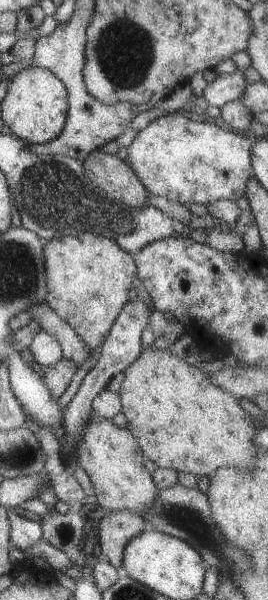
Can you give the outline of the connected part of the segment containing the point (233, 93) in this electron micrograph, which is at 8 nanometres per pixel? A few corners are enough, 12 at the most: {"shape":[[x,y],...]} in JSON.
{"shape":[[241,69],[218,74],[203,98],[220,110],[240,100],[247,85]]}

